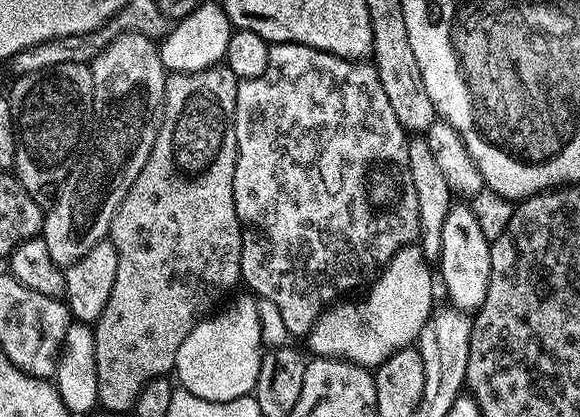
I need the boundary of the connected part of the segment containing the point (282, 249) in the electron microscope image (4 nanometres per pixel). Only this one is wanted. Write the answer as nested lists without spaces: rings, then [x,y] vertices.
[[[273,43],[262,77],[242,79],[236,84],[234,133],[234,209],[240,222],[242,237],[241,280],[245,284],[248,282],[249,289],[253,291],[249,292],[253,296],[274,301],[278,313],[282,313],[282,321],[286,324],[289,336],[307,336],[322,308],[331,304],[339,296],[336,295],[339,291],[352,291],[360,286],[363,288],[384,270],[384,266],[392,260],[394,253],[398,253],[398,249],[415,244],[420,238],[418,196],[414,194],[414,181],[410,181],[406,132],[398,117],[394,117],[394,109],[386,98],[386,89],[382,89],[382,81],[371,62],[343,59],[301,43]]]

